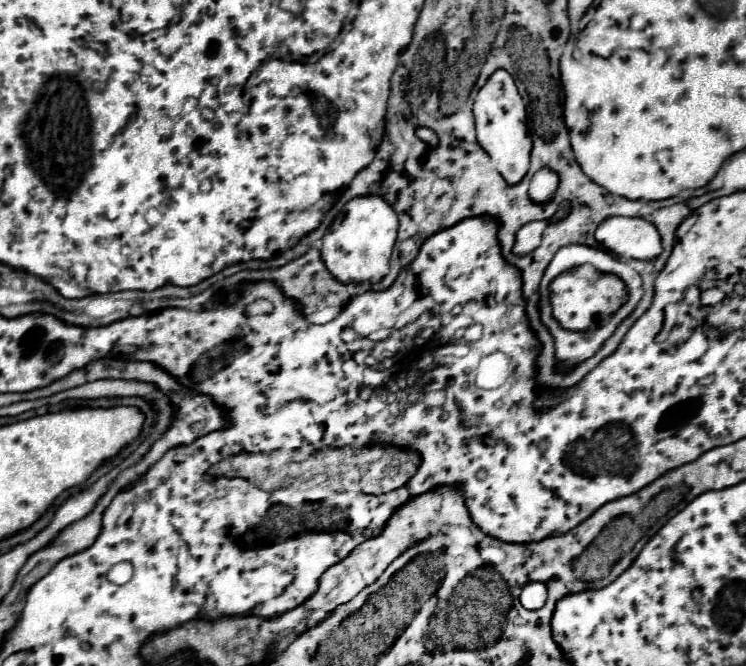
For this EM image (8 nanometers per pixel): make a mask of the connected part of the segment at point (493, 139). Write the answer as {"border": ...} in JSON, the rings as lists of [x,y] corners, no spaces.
{"border":[[[499,69],[495,71],[475,97],[473,115],[477,123],[477,141],[489,153],[495,169],[509,185],[517,185],[530,166],[530,153],[533,143],[527,129],[527,113],[523,99],[515,87],[513,77]]]}

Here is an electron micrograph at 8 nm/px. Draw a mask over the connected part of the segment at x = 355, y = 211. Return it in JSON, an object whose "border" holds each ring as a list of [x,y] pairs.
{"border":[[[377,195],[353,197],[345,203],[341,217],[325,233],[321,243],[321,255],[327,269],[341,283],[361,283],[361,281],[379,281],[389,271],[389,257],[397,239],[399,217],[395,209]]]}

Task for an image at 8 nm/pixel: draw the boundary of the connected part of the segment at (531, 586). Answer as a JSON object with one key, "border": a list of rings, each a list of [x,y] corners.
{"border":[[[527,583],[519,597],[525,609],[541,609],[545,605],[545,599],[547,599],[547,589],[543,583]]]}

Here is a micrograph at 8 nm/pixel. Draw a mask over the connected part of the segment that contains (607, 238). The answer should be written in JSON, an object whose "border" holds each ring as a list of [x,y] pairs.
{"border":[[[607,217],[595,231],[597,243],[625,259],[655,259],[661,255],[661,237],[653,223],[641,217]]]}

